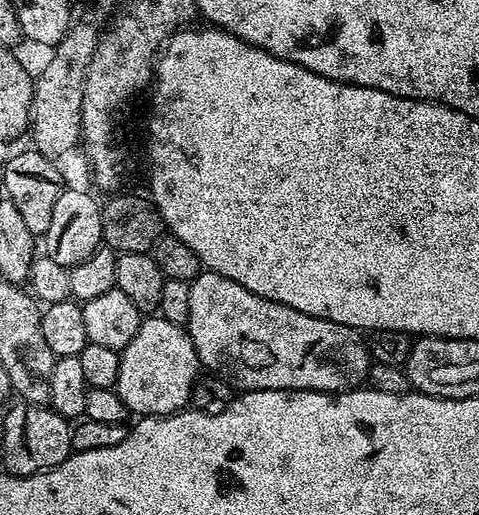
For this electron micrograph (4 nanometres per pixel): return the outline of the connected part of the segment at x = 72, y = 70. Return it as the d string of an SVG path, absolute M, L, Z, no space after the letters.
M72 27L67 35L54 45L47 65L34 77L31 86L30 131L35 131L34 151L50 160L76 151L81 144L81 110L83 109L83 74L93 56L97 32L91 28Z

